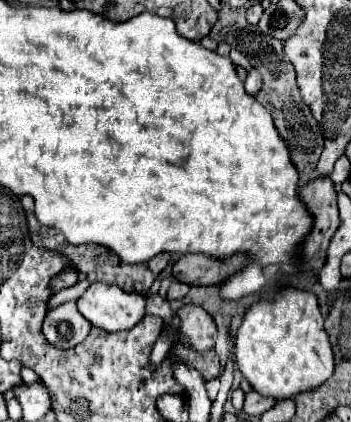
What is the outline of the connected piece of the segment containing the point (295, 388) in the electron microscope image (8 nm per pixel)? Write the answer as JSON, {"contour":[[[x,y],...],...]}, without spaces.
{"contour":[[[286,287],[274,301],[254,303],[246,311],[242,325],[236,333],[236,367],[248,379],[252,389],[276,401],[294,399],[304,391],[314,391],[320,385],[324,385],[334,375],[334,359],[328,333],[324,331],[324,317],[316,303],[316,295],[310,291],[298,291]]]}

